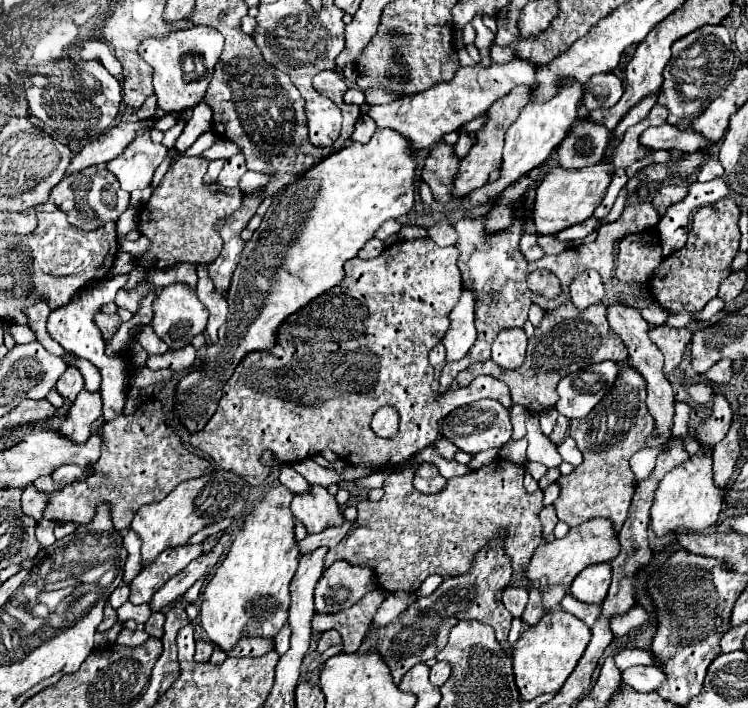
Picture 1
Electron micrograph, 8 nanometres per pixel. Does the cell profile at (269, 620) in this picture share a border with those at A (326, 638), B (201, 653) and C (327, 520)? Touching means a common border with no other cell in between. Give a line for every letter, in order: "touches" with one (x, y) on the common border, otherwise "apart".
A: apart
B: touches (210, 641)
C: touches (290, 508)

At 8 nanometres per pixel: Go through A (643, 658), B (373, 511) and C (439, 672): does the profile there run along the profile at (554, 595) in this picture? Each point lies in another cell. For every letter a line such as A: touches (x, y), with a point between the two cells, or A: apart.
A: apart
B: touches (528, 562)
C: apart

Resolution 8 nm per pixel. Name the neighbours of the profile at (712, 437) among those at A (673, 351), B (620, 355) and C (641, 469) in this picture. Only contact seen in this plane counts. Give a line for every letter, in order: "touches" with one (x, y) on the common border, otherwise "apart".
A: apart
B: apart
C: apart

